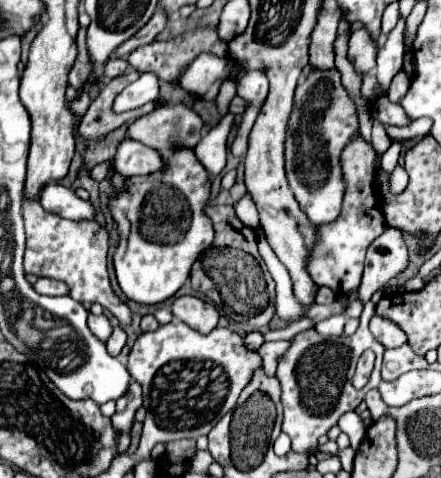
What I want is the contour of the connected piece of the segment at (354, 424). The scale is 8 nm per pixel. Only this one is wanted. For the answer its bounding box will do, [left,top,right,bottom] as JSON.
[338,411,366,451]

